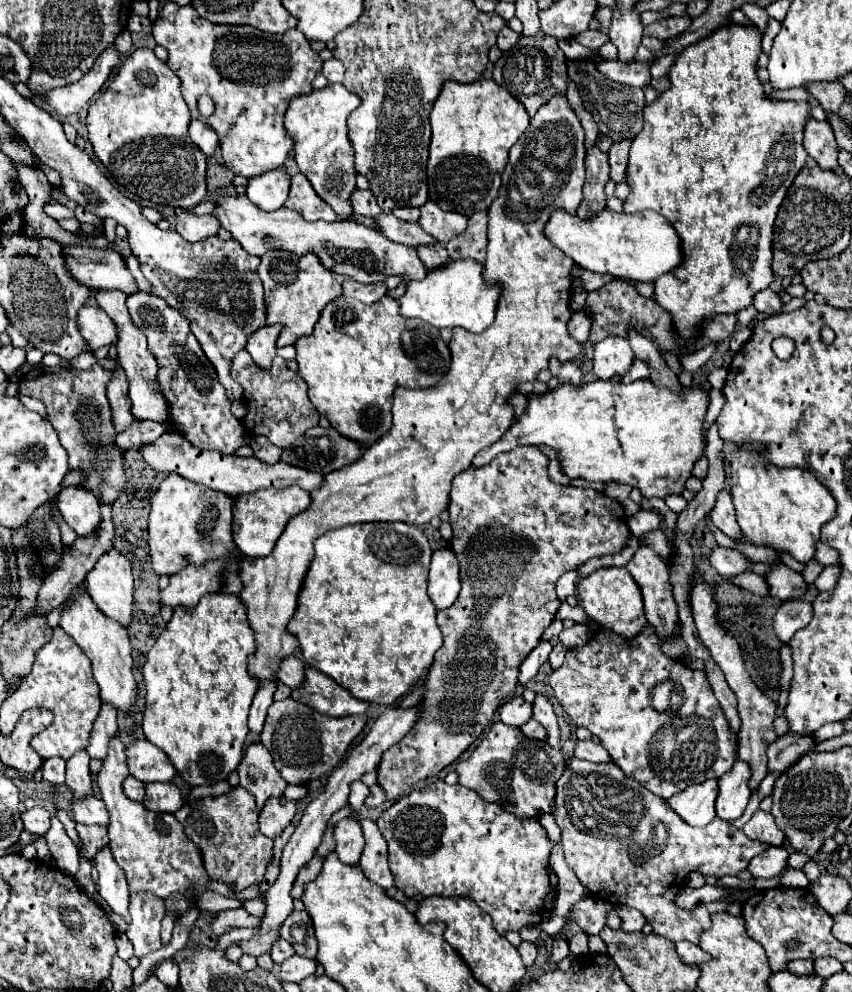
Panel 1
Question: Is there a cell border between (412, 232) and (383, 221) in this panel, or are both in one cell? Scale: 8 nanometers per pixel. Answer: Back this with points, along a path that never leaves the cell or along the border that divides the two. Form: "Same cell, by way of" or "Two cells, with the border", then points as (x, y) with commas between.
Same cell, by way of (400, 233)

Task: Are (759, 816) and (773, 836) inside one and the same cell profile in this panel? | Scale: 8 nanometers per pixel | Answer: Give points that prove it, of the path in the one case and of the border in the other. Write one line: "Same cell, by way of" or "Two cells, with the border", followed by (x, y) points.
Same cell, by way of (770, 825)

